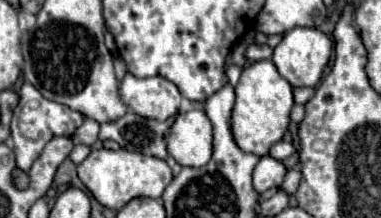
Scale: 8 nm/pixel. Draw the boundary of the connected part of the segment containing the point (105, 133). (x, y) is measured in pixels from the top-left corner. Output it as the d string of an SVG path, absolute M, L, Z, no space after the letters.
M123 115L115 121L103 123L99 139L117 141L127 151L139 151L159 159L167 159L165 135L171 129L171 121L155 121L139 115Z

